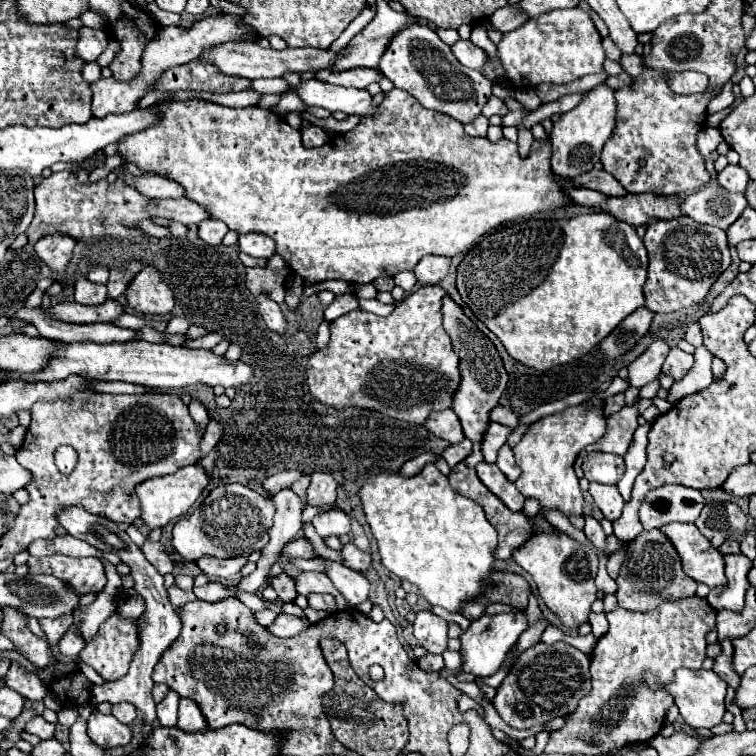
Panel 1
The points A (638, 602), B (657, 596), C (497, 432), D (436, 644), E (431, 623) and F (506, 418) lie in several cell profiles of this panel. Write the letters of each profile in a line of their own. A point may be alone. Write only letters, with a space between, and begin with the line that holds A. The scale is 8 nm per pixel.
A B
C
D E
F

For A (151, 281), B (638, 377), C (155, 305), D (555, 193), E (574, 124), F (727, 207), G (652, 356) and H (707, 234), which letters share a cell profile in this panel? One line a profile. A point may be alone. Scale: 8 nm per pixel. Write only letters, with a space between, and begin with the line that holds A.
A C
B G
D
E
F
H

